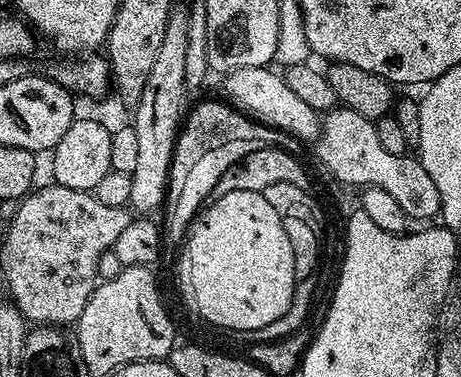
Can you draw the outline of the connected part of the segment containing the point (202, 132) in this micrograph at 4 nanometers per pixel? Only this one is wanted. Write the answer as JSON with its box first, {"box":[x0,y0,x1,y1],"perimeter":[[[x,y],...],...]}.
{"box":[164,102,299,243],"perimeter":[[[202,102],[195,110],[193,107],[179,129],[164,203],[164,238],[167,243],[181,243],[187,237],[190,223],[199,210],[207,205],[212,188],[216,188],[216,180],[220,180],[220,176],[224,176],[224,172],[228,172],[228,168],[232,168],[236,160],[248,156],[248,152],[256,152],[256,148],[273,146],[275,143],[284,152],[299,153],[299,139],[272,130],[261,122],[254,121],[233,105],[222,102]]]}

